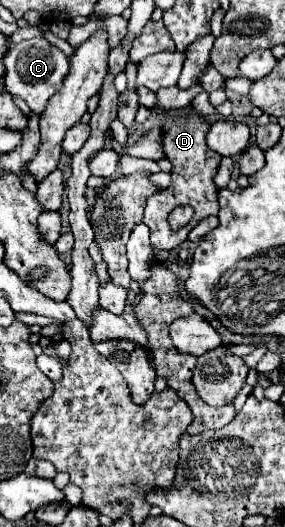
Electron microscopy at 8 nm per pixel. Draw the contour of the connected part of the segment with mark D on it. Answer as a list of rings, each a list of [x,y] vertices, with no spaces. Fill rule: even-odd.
[[[192,114],[192,116],[180,116],[180,118],[168,118],[162,126],[162,144],[164,144],[164,156],[172,162],[172,182],[168,188],[156,192],[154,196],[150,196],[146,210],[144,210],[144,224],[150,228],[150,242],[152,248],[156,250],[174,250],[178,248],[188,232],[206,216],[216,216],[218,214],[218,186],[214,184],[214,174],[220,166],[222,156],[218,156],[218,152],[212,152],[206,144],[206,132],[208,132],[210,124],[206,122],[204,116]],[[188,204],[194,208],[194,216],[192,220],[180,228],[178,232],[172,232],[168,226],[168,214],[172,212],[172,208]]]

